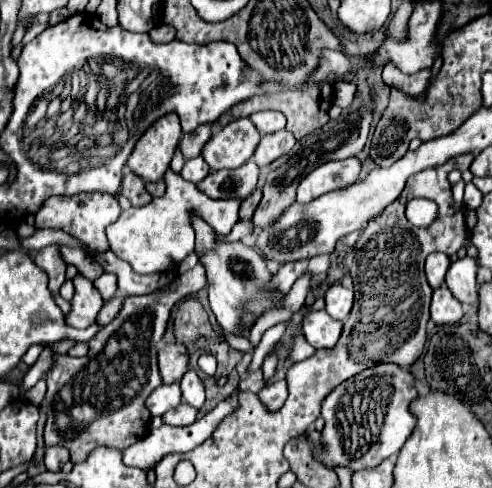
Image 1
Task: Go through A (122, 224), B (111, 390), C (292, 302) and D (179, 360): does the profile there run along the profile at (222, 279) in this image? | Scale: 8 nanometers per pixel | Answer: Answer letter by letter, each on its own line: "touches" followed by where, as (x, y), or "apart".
A: touches (193, 227)
B: touches (204, 273)
C: touches (272, 307)
D: apart

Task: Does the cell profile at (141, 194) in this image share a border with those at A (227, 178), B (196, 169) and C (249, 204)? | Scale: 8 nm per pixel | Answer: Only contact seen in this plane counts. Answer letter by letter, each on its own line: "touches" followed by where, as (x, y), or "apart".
A: apart
B: apart
C: apart

